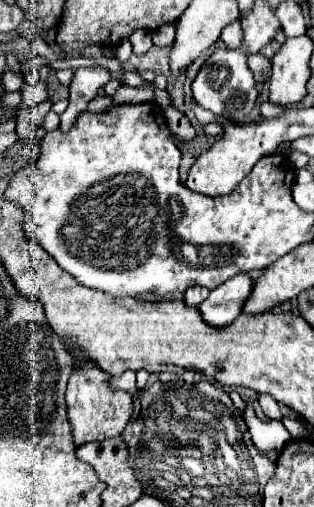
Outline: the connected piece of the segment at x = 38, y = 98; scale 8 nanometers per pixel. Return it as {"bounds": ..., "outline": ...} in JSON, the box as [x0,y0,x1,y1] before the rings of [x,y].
{"bounds":[22,79,48,107],"outline":[[[40,79],[40,81],[38,81],[36,85],[32,85],[32,87],[24,85],[24,87],[22,87],[22,93],[24,93],[22,105],[24,105],[24,107],[34,107],[34,105],[42,103],[42,101],[48,97],[48,85],[46,85],[46,81]]]}

